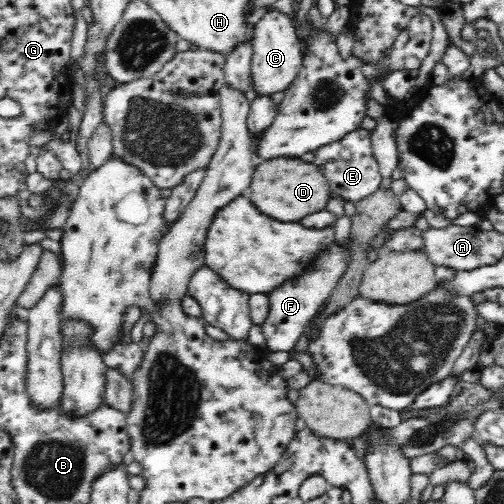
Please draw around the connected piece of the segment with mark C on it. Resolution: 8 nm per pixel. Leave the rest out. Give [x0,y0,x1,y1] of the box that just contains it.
[251,10,305,95]

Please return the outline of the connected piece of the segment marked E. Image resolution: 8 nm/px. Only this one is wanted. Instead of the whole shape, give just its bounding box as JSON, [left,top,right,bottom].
[313,129,381,204]

